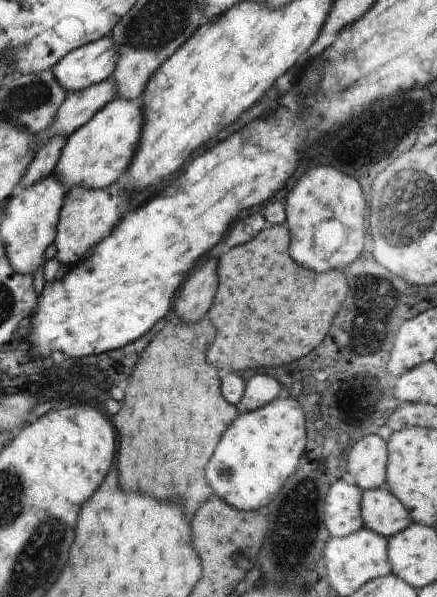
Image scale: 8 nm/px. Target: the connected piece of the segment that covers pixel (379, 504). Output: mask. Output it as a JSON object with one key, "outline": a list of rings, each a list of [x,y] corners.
{"outline":[[[386,485],[376,490],[362,491],[361,515],[364,528],[384,538],[396,536],[413,523],[408,510]]]}

